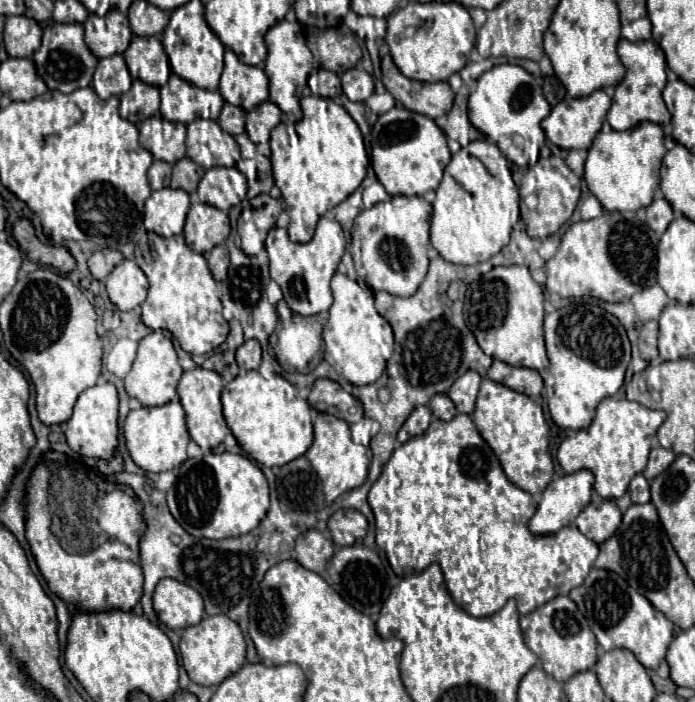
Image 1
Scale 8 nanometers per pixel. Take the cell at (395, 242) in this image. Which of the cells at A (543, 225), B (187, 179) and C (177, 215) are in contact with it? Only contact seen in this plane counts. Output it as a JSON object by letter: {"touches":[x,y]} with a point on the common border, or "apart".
{"A":"apart","B":"apart","C":"apart"}

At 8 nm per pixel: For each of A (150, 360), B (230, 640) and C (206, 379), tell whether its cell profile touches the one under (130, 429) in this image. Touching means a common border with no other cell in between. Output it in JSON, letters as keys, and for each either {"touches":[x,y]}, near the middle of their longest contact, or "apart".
{"A":{"touches":[159,405]},"B":"apart","C":{"touches":[185,418]}}

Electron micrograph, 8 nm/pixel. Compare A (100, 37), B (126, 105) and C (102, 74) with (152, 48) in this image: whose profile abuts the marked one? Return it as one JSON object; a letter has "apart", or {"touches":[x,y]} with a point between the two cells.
{"A":{"touches":[128,46]},"B":{"touches":[147,83]},"C":{"touches":[127,67]}}

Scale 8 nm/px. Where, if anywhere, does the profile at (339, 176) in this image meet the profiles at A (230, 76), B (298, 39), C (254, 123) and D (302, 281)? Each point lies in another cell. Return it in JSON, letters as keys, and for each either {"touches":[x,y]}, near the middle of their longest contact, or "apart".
{"A":"apart","B":{"touches":[300,107]},"C":{"touches":[272,129]},"D":{"touches":[312,234]}}

